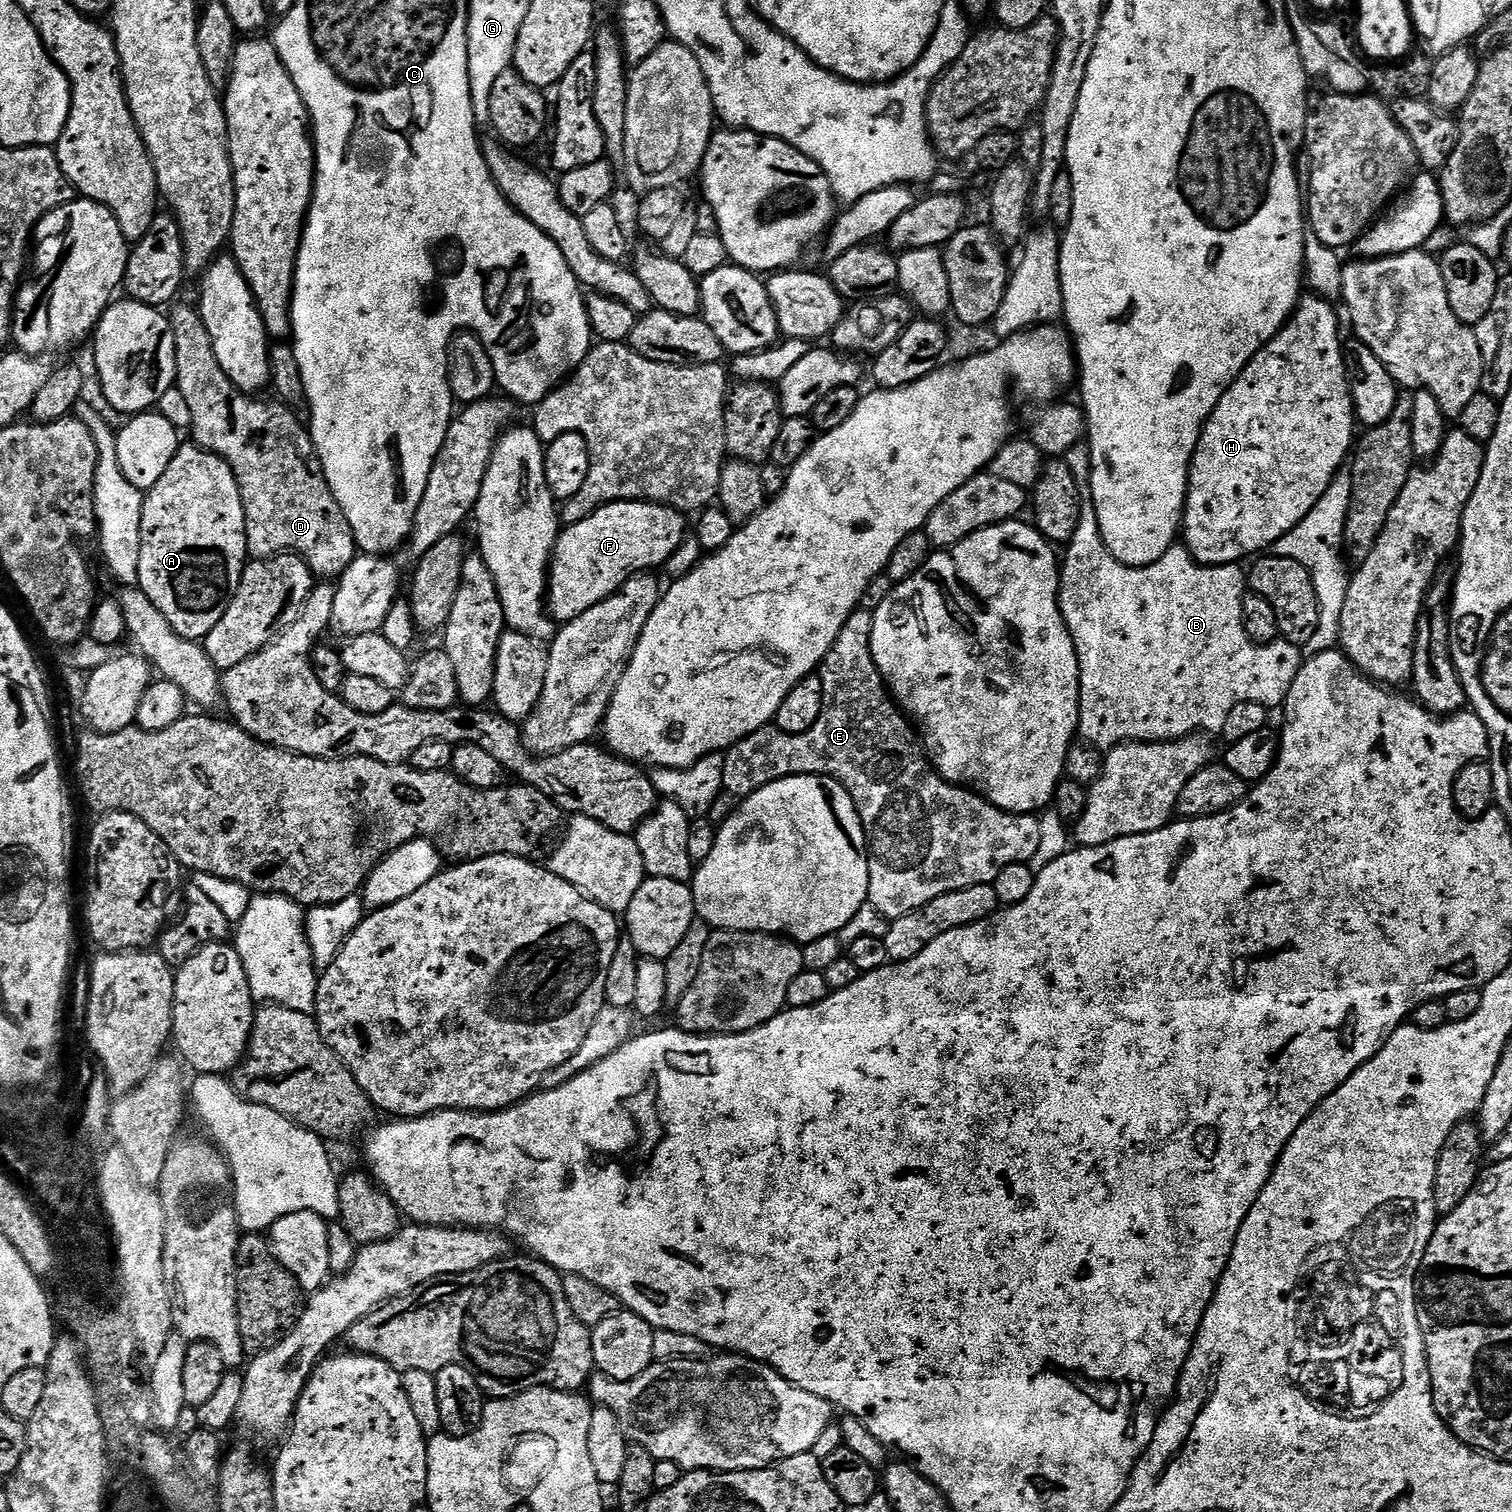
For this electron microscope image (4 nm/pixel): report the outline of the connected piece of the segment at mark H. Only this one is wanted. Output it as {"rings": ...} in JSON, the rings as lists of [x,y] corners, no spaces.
{"rings":[[[1312,294],[1305,295],[1284,329],[1269,344],[1265,344],[1259,354],[1241,370],[1236,381],[1226,390],[1226,394],[1222,394],[1218,406],[1214,406],[1210,418],[1205,422],[1204,429],[1200,432],[1200,444],[1192,455],[1192,466],[1188,470],[1188,497],[1184,503],[1182,525],[1183,547],[1188,549],[1192,559],[1199,564],[1240,564],[1243,556],[1255,557],[1271,549],[1278,542],[1278,538],[1290,534],[1290,530],[1294,530],[1294,526],[1298,526],[1298,522],[1302,522],[1302,518],[1306,518],[1306,514],[1314,510],[1318,498],[1322,498],[1333,476],[1345,467],[1354,448],[1358,421],[1352,410],[1352,392],[1348,388],[1348,369],[1344,366],[1345,350],[1342,335],[1340,336],[1340,324],[1336,321],[1336,312],[1332,308],[1335,307],[1323,298]]]}

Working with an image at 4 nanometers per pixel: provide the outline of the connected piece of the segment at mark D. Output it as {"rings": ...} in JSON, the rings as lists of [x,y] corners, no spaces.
{"rings":[[[177,303],[171,309],[170,319],[172,322],[172,333],[174,334],[174,358],[176,359],[176,383],[175,388],[182,390],[186,403],[190,406],[190,433],[199,447],[205,448],[207,452],[214,453],[215,456],[221,456],[230,466],[230,470],[234,474],[234,478],[240,487],[242,496],[242,510],[246,516],[246,542],[248,543],[249,557],[257,560],[267,560],[270,556],[278,556],[281,554],[295,554],[301,556],[310,566],[313,577],[319,578],[324,582],[335,581],[350,566],[350,562],[354,562],[358,555],[356,539],[350,530],[350,522],[346,522],[346,518],[342,514],[342,506],[338,506],[338,502],[334,498],[334,494],[330,490],[330,486],[326,482],[323,472],[320,470],[319,463],[316,459],[316,451],[312,445],[312,433],[307,427],[295,416],[293,409],[283,402],[275,402],[276,404],[267,404],[266,401],[260,400],[264,398],[253,398],[251,395],[237,392],[236,387],[230,382],[230,378],[226,378],[226,374],[222,370],[222,366],[218,366],[218,358],[214,358],[214,350],[210,338],[206,334],[206,326],[202,322],[199,311],[195,307],[192,308],[188,304]]]}

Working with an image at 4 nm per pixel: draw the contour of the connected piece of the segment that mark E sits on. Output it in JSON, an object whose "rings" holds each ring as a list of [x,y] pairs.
{"rings":[[[857,610],[846,618],[846,626],[842,626],[842,634],[830,646],[824,663],[818,669],[818,675],[822,678],[822,690],[824,691],[824,705],[818,722],[808,732],[800,736],[788,736],[781,728],[769,726],[760,728],[754,734],[750,734],[745,740],[733,744],[731,748],[723,753],[724,765],[722,766],[722,782],[724,791],[741,798],[754,794],[762,786],[766,786],[775,780],[781,780],[787,776],[829,776],[834,778],[848,791],[858,814],[862,818],[864,833],[868,839],[868,869],[870,870],[870,886],[868,887],[868,904],[875,908],[885,921],[891,922],[926,906],[926,902],[934,902],[942,894],[950,894],[954,890],[966,890],[970,886],[979,884],[992,884],[1002,870],[1011,864],[1028,864],[1034,858],[1040,845],[1040,822],[1035,815],[1017,814],[1004,812],[995,808],[989,800],[985,800],[979,794],[968,794],[972,796],[948,796],[946,781],[935,768],[932,767],[921,741],[918,739],[918,732],[910,723],[909,717],[898,707],[895,699],[890,695],[883,678],[880,676],[878,666],[872,657],[872,612]]]}

